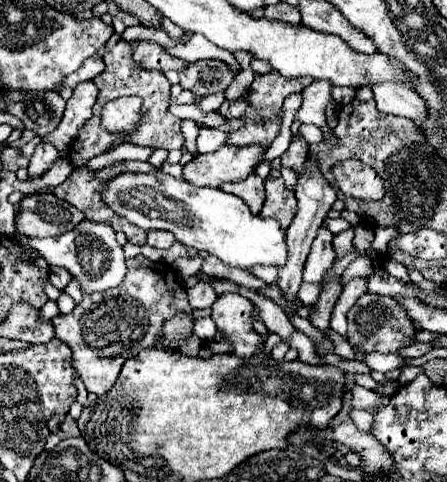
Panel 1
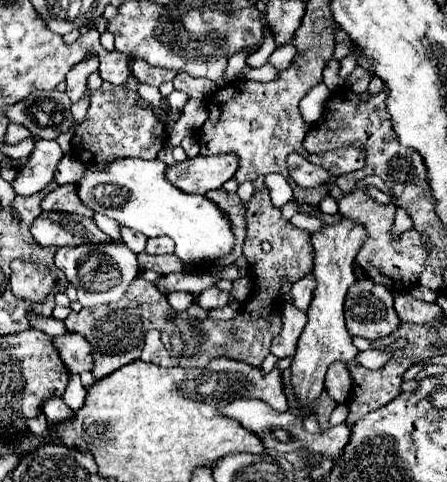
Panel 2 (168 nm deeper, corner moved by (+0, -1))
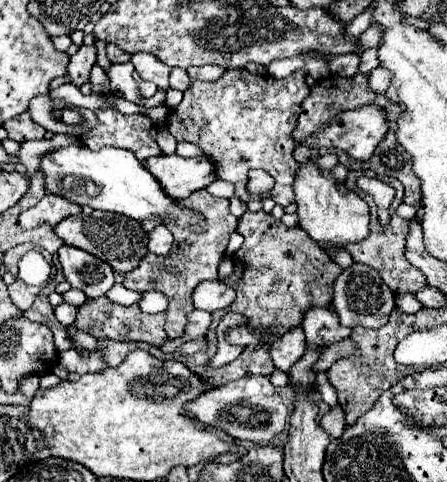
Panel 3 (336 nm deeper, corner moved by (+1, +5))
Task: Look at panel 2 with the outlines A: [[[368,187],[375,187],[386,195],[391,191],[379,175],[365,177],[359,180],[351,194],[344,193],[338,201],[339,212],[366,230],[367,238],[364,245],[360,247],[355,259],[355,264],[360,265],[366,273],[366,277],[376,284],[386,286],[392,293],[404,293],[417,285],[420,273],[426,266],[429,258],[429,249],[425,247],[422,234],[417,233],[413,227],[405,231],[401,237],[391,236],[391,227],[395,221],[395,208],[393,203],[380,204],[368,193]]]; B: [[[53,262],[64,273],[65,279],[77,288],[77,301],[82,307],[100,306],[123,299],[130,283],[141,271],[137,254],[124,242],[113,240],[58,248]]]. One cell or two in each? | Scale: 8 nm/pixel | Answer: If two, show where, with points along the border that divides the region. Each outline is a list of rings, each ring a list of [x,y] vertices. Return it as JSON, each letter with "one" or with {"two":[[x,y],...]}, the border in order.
{"A":"one","B":"one"}

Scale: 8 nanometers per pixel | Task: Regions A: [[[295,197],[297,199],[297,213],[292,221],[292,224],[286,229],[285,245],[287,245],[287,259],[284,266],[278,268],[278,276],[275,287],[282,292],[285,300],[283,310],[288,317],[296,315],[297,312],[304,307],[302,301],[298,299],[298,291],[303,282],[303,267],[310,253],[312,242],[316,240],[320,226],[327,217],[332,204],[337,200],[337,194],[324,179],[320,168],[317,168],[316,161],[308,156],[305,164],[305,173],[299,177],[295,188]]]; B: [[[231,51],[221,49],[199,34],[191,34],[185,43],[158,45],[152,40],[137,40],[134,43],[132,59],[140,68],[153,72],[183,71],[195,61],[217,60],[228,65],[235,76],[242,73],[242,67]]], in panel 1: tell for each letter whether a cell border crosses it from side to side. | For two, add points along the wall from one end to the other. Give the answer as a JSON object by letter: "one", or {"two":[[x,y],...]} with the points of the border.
{"A":"one","B":{"two":[[160,47],[172,56],[181,58],[189,63]]}}

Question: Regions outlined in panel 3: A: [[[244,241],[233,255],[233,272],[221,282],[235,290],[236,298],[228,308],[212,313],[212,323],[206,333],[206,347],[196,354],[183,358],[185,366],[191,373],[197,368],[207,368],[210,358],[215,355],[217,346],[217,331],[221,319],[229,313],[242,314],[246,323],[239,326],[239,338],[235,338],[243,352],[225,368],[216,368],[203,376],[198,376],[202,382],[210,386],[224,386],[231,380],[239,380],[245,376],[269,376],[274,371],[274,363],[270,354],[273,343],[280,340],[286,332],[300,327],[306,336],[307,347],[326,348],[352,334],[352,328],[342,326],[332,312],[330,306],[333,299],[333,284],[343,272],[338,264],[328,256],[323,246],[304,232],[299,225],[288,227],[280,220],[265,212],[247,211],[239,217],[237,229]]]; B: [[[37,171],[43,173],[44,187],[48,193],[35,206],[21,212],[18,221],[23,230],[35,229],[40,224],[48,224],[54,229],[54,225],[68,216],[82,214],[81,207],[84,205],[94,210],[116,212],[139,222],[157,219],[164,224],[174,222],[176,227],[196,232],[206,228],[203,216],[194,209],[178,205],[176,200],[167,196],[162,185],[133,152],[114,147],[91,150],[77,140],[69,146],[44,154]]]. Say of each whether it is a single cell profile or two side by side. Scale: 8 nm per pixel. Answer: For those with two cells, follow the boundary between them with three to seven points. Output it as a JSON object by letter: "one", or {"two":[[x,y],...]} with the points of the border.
{"A":{"two":[[329,308],[322,306],[313,307],[303,317],[301,327]]},"B":{"two":[[48,193],[60,195],[81,206]]}}

